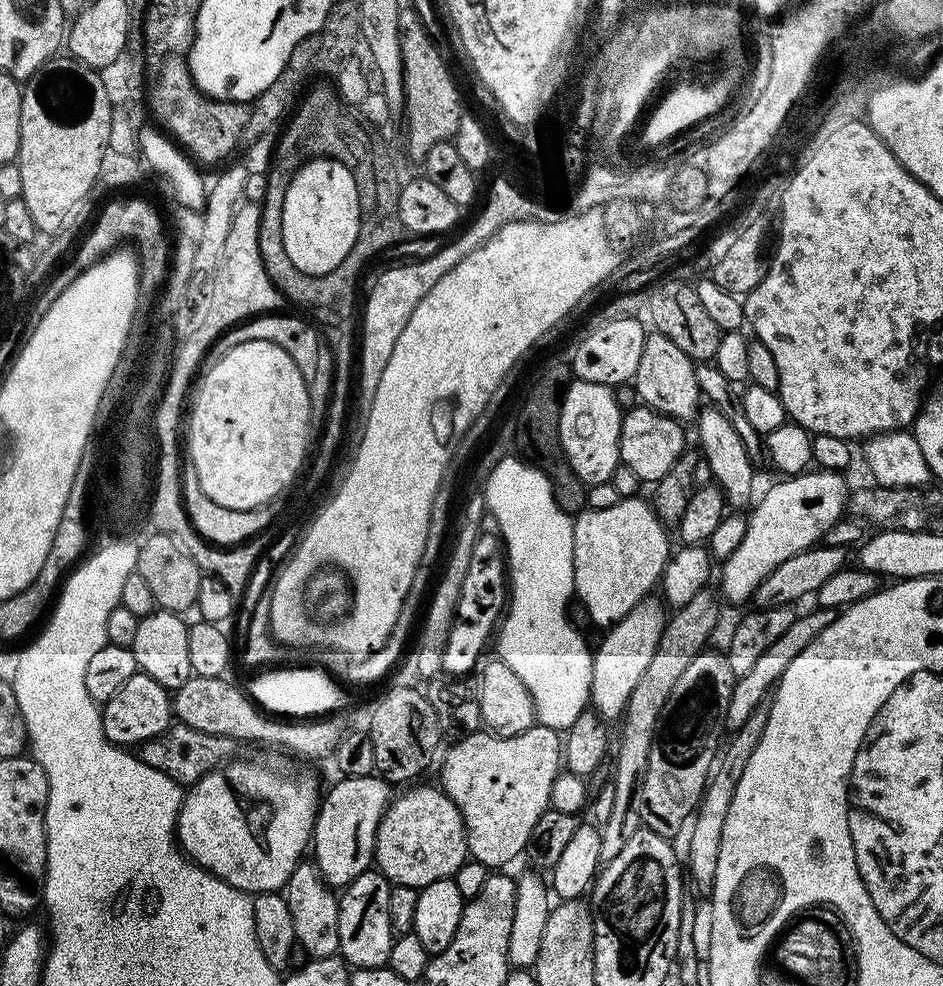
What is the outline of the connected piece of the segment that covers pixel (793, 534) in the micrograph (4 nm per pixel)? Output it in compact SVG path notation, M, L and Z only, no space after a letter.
M809 470L806 472L801 472L799 476L780 478L780 481L778 481L777 484L774 485L773 488L770 489L769 492L761 498L760 505L758 505L758 500L758 503L755 505L755 507L751 509L750 515L748 516L748 529L746 530L746 538L742 538L742 546L738 546L738 550L734 550L734 554L730 554L730 558L723 561L721 568L724 569L722 569L721 572L719 569L718 572L718 580L720 576L720 590L718 589L719 595L723 597L724 600L725 598L728 599L732 604L744 604L747 602L747 600L749 603L749 601L751 601L753 597L755 597L760 583L763 582L764 579L767 578L767 576L769 576L772 571L775 570L775 568L782 566L782 562L786 562L786 558L794 558L794 554L804 552L808 548L817 547L817 545L819 545L821 541L823 541L826 530L830 530L845 515L846 505L850 500L850 487L848 488L848 484L846 481L844 481L844 479L845 477L839 472L826 472L823 470Z

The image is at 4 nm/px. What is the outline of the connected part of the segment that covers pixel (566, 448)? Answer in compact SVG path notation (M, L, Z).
M576 380L563 389L560 401L560 450L563 459L570 462L574 474L586 486L607 484L612 479L614 470L620 465L620 421L622 407L616 401L611 387L585 380Z

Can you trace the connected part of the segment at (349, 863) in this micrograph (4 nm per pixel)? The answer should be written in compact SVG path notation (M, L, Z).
M379 774L344 776L329 792L323 793L316 810L310 852L316 855L316 869L329 888L343 890L373 867L378 826L393 796L393 785Z

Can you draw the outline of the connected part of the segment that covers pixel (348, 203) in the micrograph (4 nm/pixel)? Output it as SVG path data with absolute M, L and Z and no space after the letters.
M313 158L301 164L288 182L280 217L287 263L311 276L330 274L350 254L360 233L362 217L354 174L331 158Z

